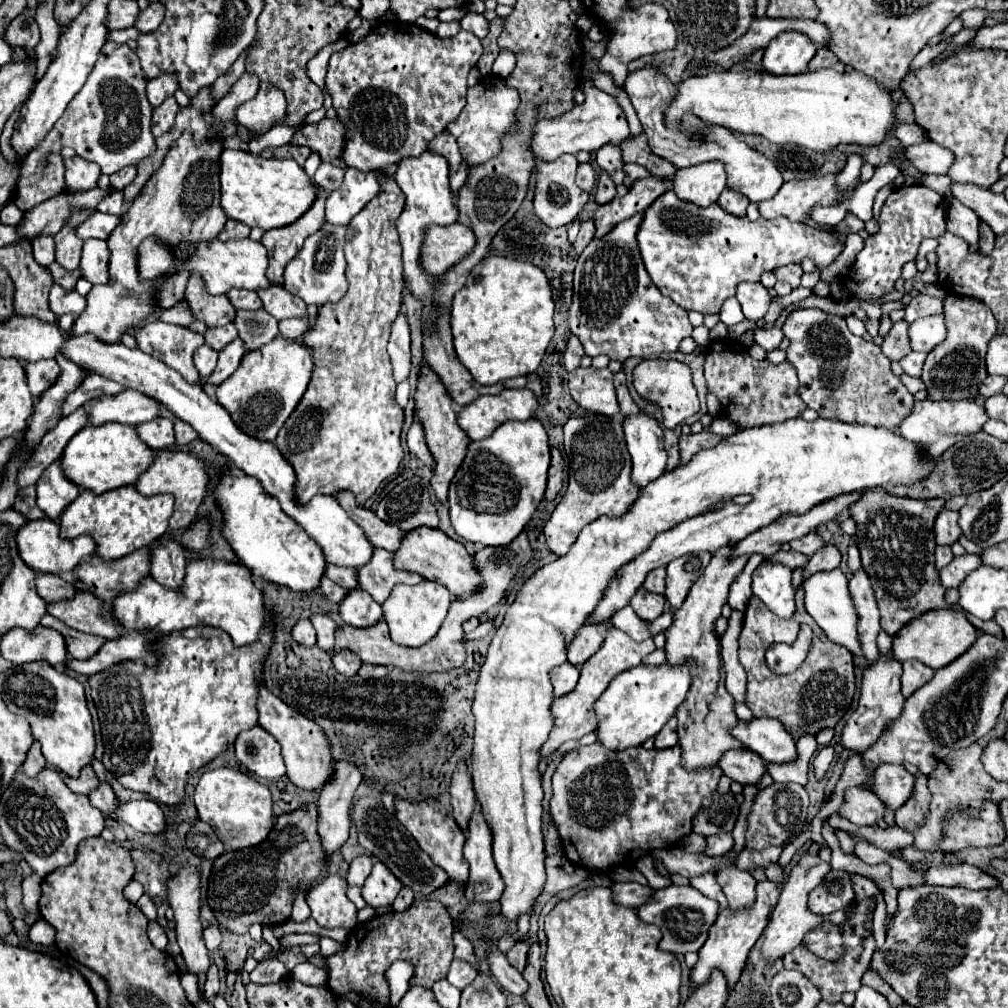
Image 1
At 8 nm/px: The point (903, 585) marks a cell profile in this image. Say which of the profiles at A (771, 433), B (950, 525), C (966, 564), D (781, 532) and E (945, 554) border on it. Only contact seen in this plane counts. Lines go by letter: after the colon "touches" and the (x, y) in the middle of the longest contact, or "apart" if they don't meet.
A: touches (875, 487)
B: touches (933, 526)
C: touches (941, 581)
D: touches (856, 500)
E: touches (934, 558)

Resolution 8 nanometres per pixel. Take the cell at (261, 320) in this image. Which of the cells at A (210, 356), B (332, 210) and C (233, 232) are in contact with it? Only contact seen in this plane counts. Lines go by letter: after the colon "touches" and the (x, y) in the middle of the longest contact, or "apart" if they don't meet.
A: apart
B: apart
C: apart

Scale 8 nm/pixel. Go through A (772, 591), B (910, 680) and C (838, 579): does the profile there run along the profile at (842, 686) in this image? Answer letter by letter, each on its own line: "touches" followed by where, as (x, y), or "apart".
A: touches (771, 610)
B: apart
C: touches (843, 646)

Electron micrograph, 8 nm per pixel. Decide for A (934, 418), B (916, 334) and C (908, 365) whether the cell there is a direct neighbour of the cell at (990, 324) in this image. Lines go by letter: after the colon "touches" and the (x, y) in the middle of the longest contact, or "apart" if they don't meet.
A: touches (948, 399)
B: touches (945, 335)
C: touches (922, 366)

